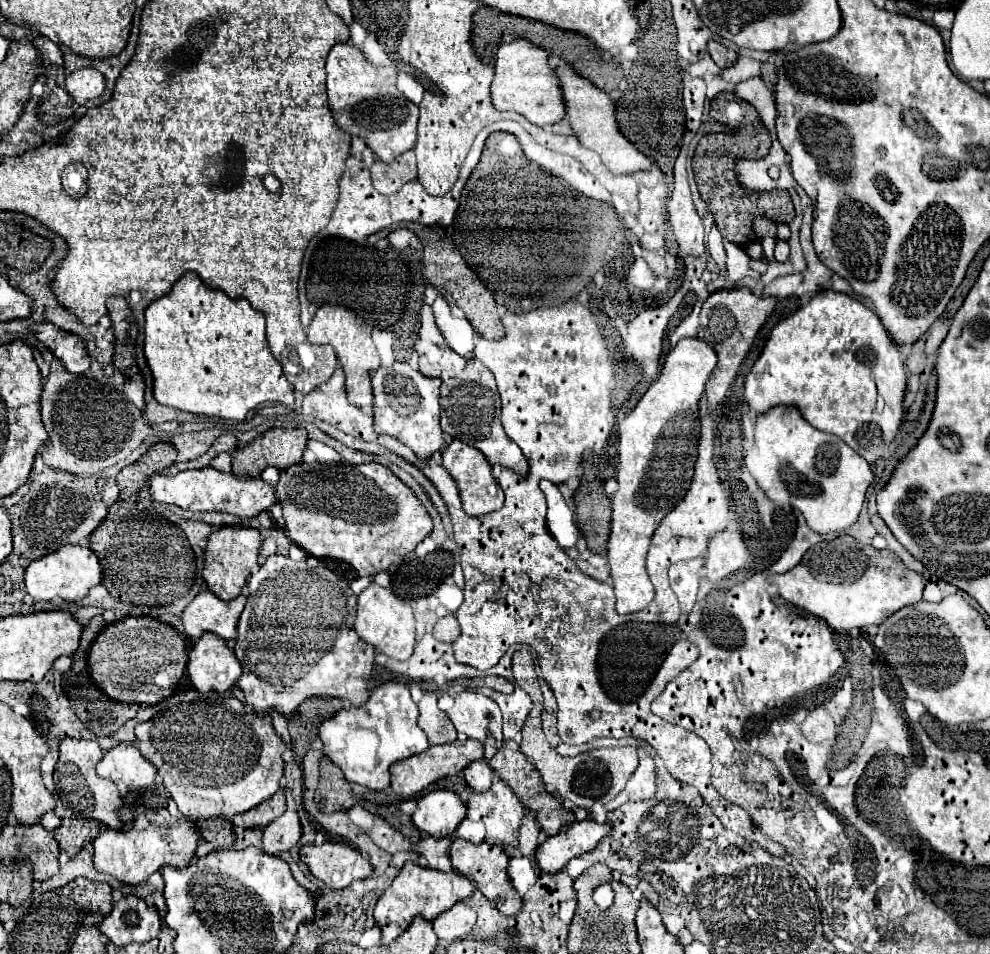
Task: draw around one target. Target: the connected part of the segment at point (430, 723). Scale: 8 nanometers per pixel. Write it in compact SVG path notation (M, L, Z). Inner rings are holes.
M426 692L424 698L420 700L420 716L418 716L418 726L426 732L430 744L446 744L456 740L456 728L450 722L450 718L436 708L438 694L436 692Z

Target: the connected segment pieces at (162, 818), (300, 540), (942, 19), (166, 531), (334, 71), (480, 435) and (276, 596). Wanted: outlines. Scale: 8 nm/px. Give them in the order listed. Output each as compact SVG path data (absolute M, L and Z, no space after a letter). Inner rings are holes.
M136 804L136 814L130 830L106 830L94 838L94 868L106 872L120 880L122 884L136 886L148 880L150 874L158 872L162 866L186 868L196 858L196 848L200 842L200 828L194 820L182 814L172 816L168 808L150 810Z
M294 464L280 472L276 498L282 504L288 538L316 558L338 558L356 568L360 576L370 576L386 570L398 556L414 552L416 544L432 530L432 518L408 488L390 468L382 464L340 464L340 468L312 468L310 464Z
M936 10L932 20L934 20L934 24L936 24L938 28L950 30L950 28L952 28L952 20L954 20L954 12L952 12L952 10Z
M156 442L148 446L142 460L134 460L136 464L142 462L142 468L136 468L136 464L130 464L134 468L128 468L128 464L118 464L118 468L124 468L120 470L120 476L116 476L120 496L112 504L104 522L90 536L90 550L96 552L102 566L102 584L110 596L126 604L168 606L184 598L192 590L192 584L196 584L200 556L192 552L188 536L184 536L184 532L180 532L180 528L168 520L168 512L174 514L176 508L154 500L144 500L144 496L136 496L146 484L144 472L156 472L156 468L162 470L172 466L176 454L178 452L174 444Z
M334 54L327 56L325 68L330 112L344 132L360 136L384 162L414 148L418 106L396 88L394 66L372 66L364 54Z
M442 348L442 356L436 362L420 358L420 372L428 378L440 378L440 406L442 406L442 430L452 438L458 438L474 448L478 448L490 464L506 466L520 476L526 476L528 462L500 426L500 396L492 372L480 360L468 360L458 356L450 348Z
M270 556L260 568L258 572L254 572L248 580L248 602L242 610L240 616L240 624L238 624L238 638L236 638L236 646L234 646L234 654L242 664L242 676L238 680L238 686L244 690L246 698L244 702L250 704L254 708L254 712L258 714L266 714L272 710L280 710L282 714L292 714L306 698L310 696L336 696L336 698L348 698L354 706L362 706L368 700L368 680L370 680L370 672L372 672L372 664L374 664L374 646L356 638L354 632L354 620L356 620L356 596L350 590L348 582L340 576L336 576L332 570L328 570L322 562L318 562L316 558L306 558L306 560L292 560L288 556Z

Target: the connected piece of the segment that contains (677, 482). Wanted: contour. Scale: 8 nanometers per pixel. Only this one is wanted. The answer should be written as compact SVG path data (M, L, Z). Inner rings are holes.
M682 338L666 356L658 380L640 398L618 428L618 490L612 494L612 532L608 540L608 566L614 580L618 614L646 608L654 588L646 572L646 554L654 528L686 496L700 442L698 400L718 364L716 350L706 340Z

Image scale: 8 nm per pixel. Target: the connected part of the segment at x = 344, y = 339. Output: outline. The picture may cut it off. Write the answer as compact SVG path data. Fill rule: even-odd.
M322 304L322 306L320 306L320 308L318 308L318 312L316 312L316 316L314 316L314 318L312 318L312 324L310 324L310 326L308 326L308 340L310 340L310 342L312 342L312 344L330 344L330 346L332 346L332 348L334 348L334 352L336 352L336 356L338 356L338 362L340 362L340 366L342 366L342 370L344 370L344 374L346 374L346 394L348 394L348 400L350 400L350 402L352 402L352 404L354 404L354 406L360 406L360 408L368 408L368 406L372 406L372 386L370 386L370 376L368 376L368 372L370 372L370 370L374 370L374 368L378 368L378 366L382 366L382 365L388 365L389 367L394 363L394 362L386 362L386 364L382 364L382 358L380 358L380 354L378 354L378 346L374 346L374 342L372 342L372 336L370 336L370 332L368 332L368 330L364 330L364 328L362 328L362 326L360 326L360 324L358 324L358 316L356 316L356 314L354 314L354 312L352 312L352 310L348 310L348 308L346 308L346 306L340 306L340 304Z

